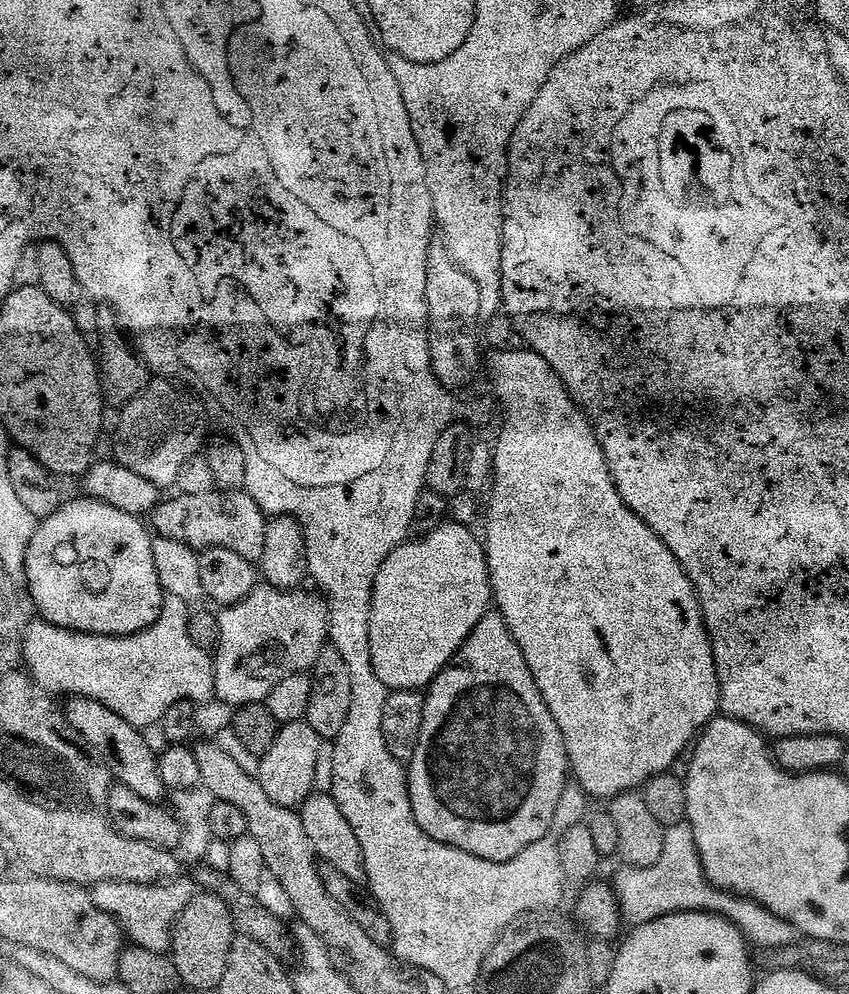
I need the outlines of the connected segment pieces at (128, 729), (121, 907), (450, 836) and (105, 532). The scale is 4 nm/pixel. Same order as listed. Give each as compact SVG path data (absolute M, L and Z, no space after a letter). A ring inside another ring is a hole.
M72 698L67 701L68 712L66 708L66 719L68 725L79 734L81 741L86 745L89 752L108 769L109 777L116 784L126 786L138 794L138 798L150 800L153 802L163 801L163 796L166 796L166 789L162 778L160 777L160 766L158 763L157 753L152 753L150 745L144 741L145 733L141 729L135 728L130 722L126 722L118 714L114 714L112 710L105 707L104 704L99 704L96 700L85 700L83 698Z
M172 878L154 884L98 882L90 888L92 905L119 922L125 937L135 947L164 954L172 947L172 928L176 925L176 919L198 892L197 885L191 879L184 879Z
M490 610L481 618L452 661L428 685L422 726L406 775L417 826L430 838L474 858L505 864L553 831L558 800L570 784L564 738L499 611Z
M79 498L61 503L57 512L49 520L43 521L37 527L34 538L26 550L26 566L24 567L24 580L28 584L28 592L32 595L32 604L40 611L41 621L53 624L59 628L68 628L71 632L89 632L91 636L133 636L135 632L142 632L145 628L152 627L160 616L160 609L164 607L166 593L158 582L154 570L152 554L153 537L146 527L145 521L138 516L122 514L122 510L114 510L106 502L98 502L87 498Z

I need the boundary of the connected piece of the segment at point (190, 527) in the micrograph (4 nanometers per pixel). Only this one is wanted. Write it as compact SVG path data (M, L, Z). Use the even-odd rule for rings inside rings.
M213 490L210 494L177 495L175 499L165 499L150 513L150 528L156 536L165 536L197 550L224 547L251 562L260 561L262 546L266 544L268 520L266 513L257 506L247 491Z

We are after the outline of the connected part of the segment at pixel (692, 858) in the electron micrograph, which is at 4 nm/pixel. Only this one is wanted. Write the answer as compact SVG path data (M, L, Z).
M686 822L664 829L662 856L654 866L649 869L621 867L619 871L614 889L621 918L629 929L641 928L643 924L679 912L709 912L735 926L749 945L756 946L768 936L770 917L766 909L743 896L721 892L704 877L692 827Z

